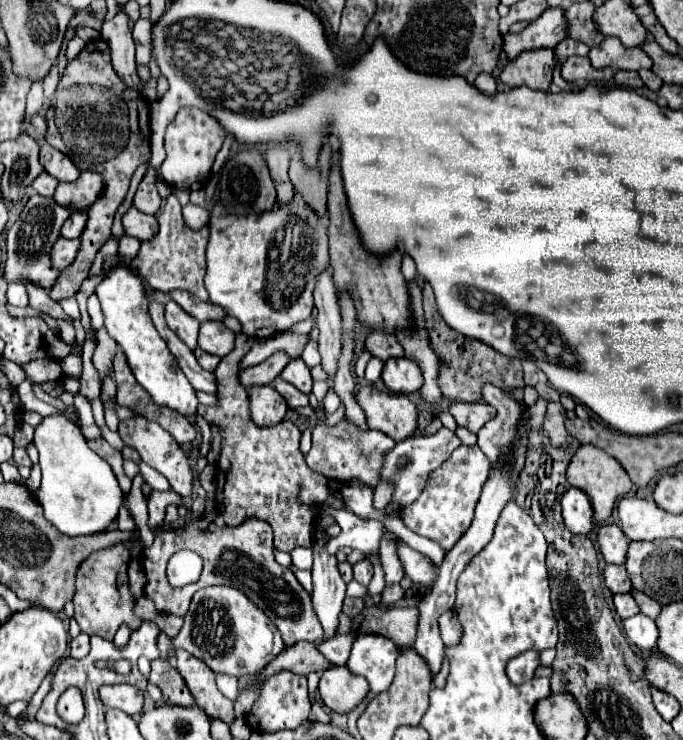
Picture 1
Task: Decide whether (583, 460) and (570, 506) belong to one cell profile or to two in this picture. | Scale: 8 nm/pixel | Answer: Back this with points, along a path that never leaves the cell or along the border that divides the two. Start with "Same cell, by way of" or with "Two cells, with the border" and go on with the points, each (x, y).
Two cells, with the border (570, 486), (576, 487), (578, 490), (584, 491), (587, 494), (587, 497), (589, 497), (593, 508), (594, 525)

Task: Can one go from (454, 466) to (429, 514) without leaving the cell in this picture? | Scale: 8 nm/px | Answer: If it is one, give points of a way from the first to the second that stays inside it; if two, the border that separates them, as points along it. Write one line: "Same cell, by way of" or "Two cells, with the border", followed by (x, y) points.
Same cell, by way of (447, 506), (434, 514)

